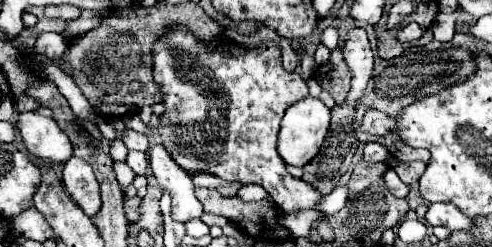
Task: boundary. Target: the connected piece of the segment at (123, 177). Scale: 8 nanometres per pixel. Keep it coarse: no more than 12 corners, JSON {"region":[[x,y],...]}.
{"region":[[114,162],[114,174],[124,192],[136,178],[126,162]]}

